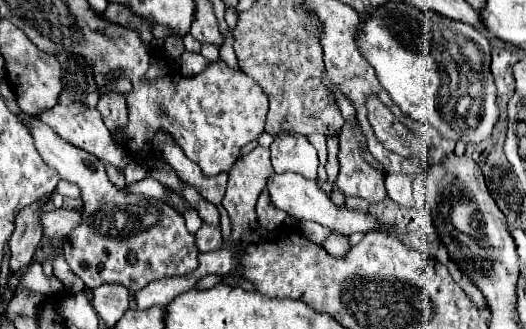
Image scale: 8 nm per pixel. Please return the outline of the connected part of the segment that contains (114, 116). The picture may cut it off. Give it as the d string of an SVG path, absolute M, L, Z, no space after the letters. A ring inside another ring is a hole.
M108 91L100 97L98 105L96 105L98 111L104 111L104 125L114 131L118 129L120 125L126 123L126 99L122 93L118 91Z

